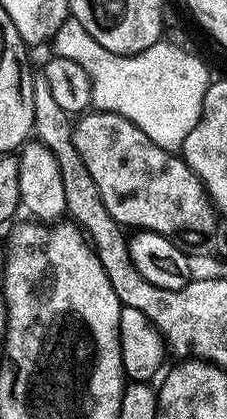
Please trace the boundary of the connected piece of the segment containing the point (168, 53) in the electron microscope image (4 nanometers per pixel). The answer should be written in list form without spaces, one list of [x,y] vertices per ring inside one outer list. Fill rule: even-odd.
[[[66,18],[59,26],[51,47],[56,55],[71,58],[71,62],[79,62],[79,66],[87,70],[93,87],[94,109],[119,113],[139,126],[155,146],[184,149],[187,134],[201,121],[203,98],[211,83],[209,68],[197,57],[196,51],[184,52],[175,45],[158,42],[134,56],[117,56],[111,50],[103,50],[72,18]]]

